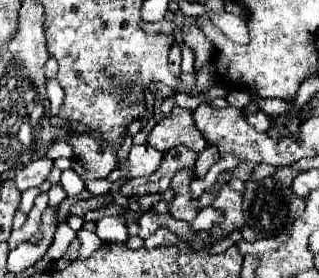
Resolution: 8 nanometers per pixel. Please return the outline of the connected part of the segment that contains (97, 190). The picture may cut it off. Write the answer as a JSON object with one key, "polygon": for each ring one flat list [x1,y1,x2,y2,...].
{"polygon":[[88,179,85,186,86,189,89,190,94,196,110,193,111,191,111,182,107,181,106,179]]}

